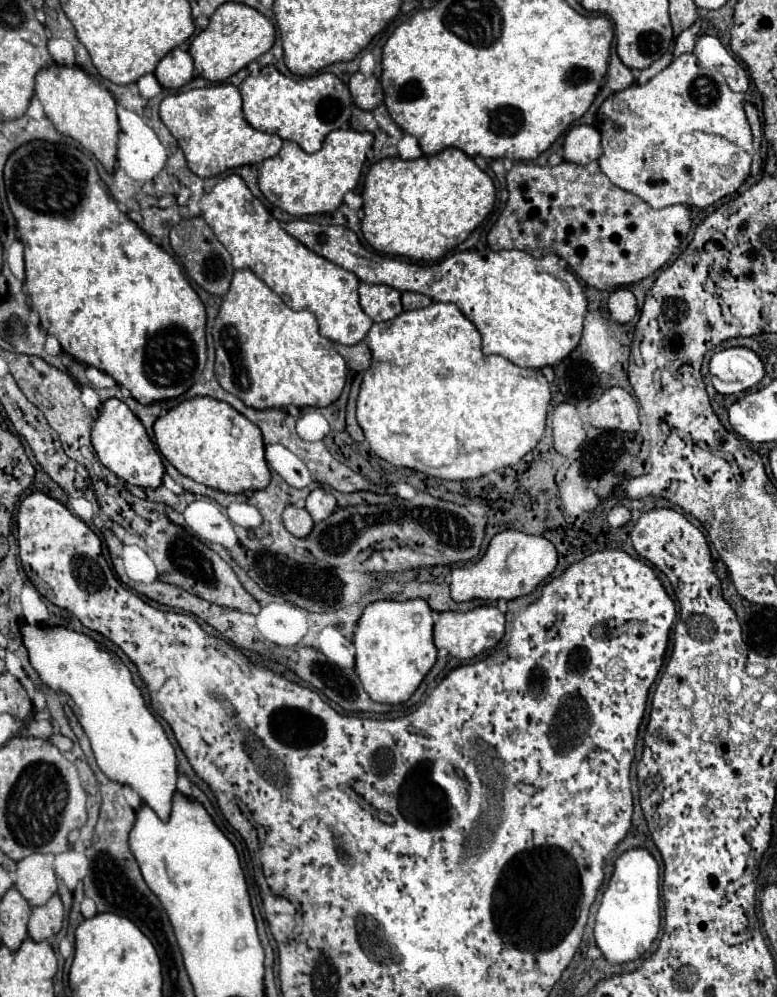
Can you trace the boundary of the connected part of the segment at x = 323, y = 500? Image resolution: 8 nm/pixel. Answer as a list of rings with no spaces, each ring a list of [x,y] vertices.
[[[320,487],[314,489],[306,499],[306,511],[314,519],[314,523],[320,523],[322,519],[328,519],[336,511],[336,507],[338,507],[338,503],[336,503],[334,495],[326,489],[320,489]]]

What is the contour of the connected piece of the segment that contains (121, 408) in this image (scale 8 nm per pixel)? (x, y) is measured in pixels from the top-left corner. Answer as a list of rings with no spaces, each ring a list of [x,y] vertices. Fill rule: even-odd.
[[[108,399],[106,403],[102,403],[98,417],[92,421],[92,445],[96,449],[100,463],[126,483],[144,489],[158,489],[162,485],[164,477],[162,457],[156,451],[154,443],[150,441],[140,419],[128,409],[124,401]]]

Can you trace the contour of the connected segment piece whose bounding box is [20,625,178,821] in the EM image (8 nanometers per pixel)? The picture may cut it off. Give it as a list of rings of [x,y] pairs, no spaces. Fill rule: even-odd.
[[[22,625],[20,631],[24,635],[24,645],[30,653],[30,663],[38,671],[40,679],[56,693],[66,693],[74,701],[76,717],[92,743],[92,751],[102,773],[120,785],[132,787],[140,795],[142,803],[146,803],[162,821],[166,821],[172,813],[172,799],[176,793],[176,779],[178,779],[176,753],[164,733],[164,727],[146,707],[138,687],[132,681],[128,667],[120,661],[118,655],[108,653],[96,641],[72,629]]]

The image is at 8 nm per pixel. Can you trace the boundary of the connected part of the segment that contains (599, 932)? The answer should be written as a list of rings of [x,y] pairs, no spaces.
[[[646,847],[624,851],[614,861],[614,873],[602,895],[594,939],[610,963],[626,963],[642,957],[660,931],[660,867]]]

